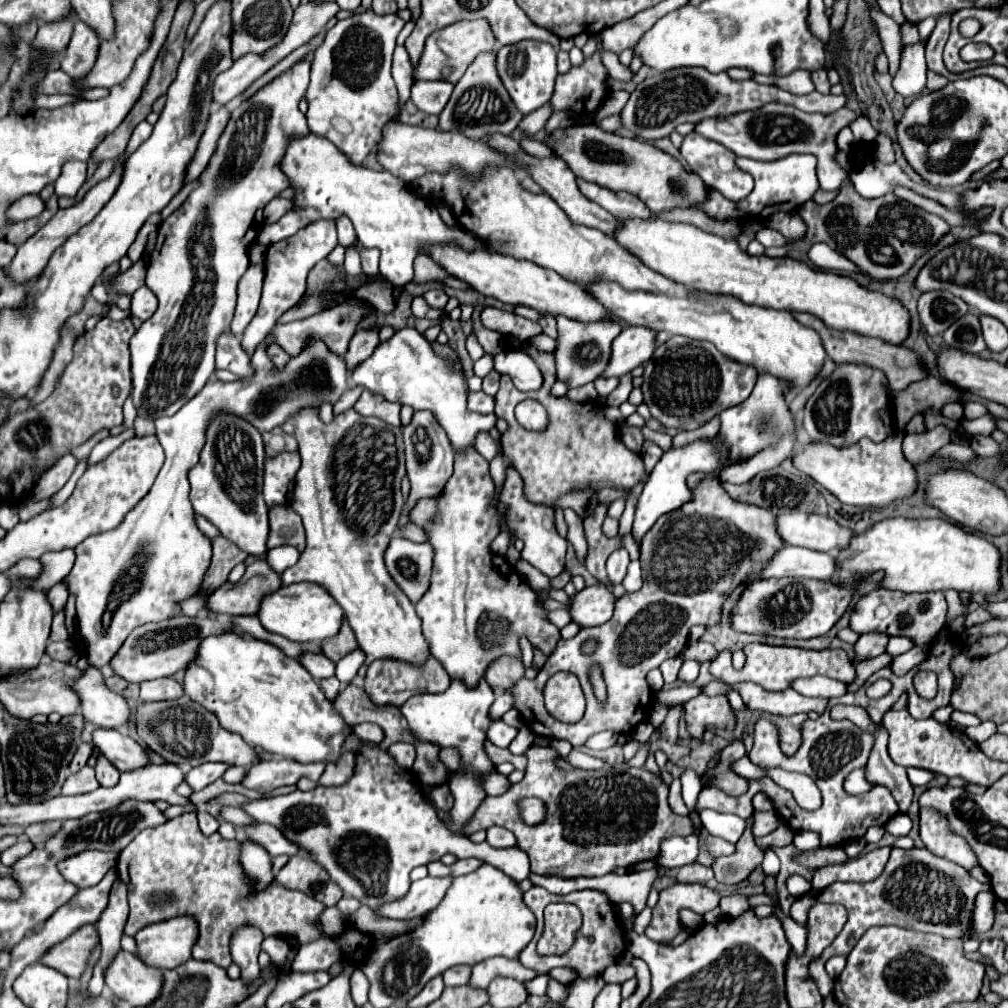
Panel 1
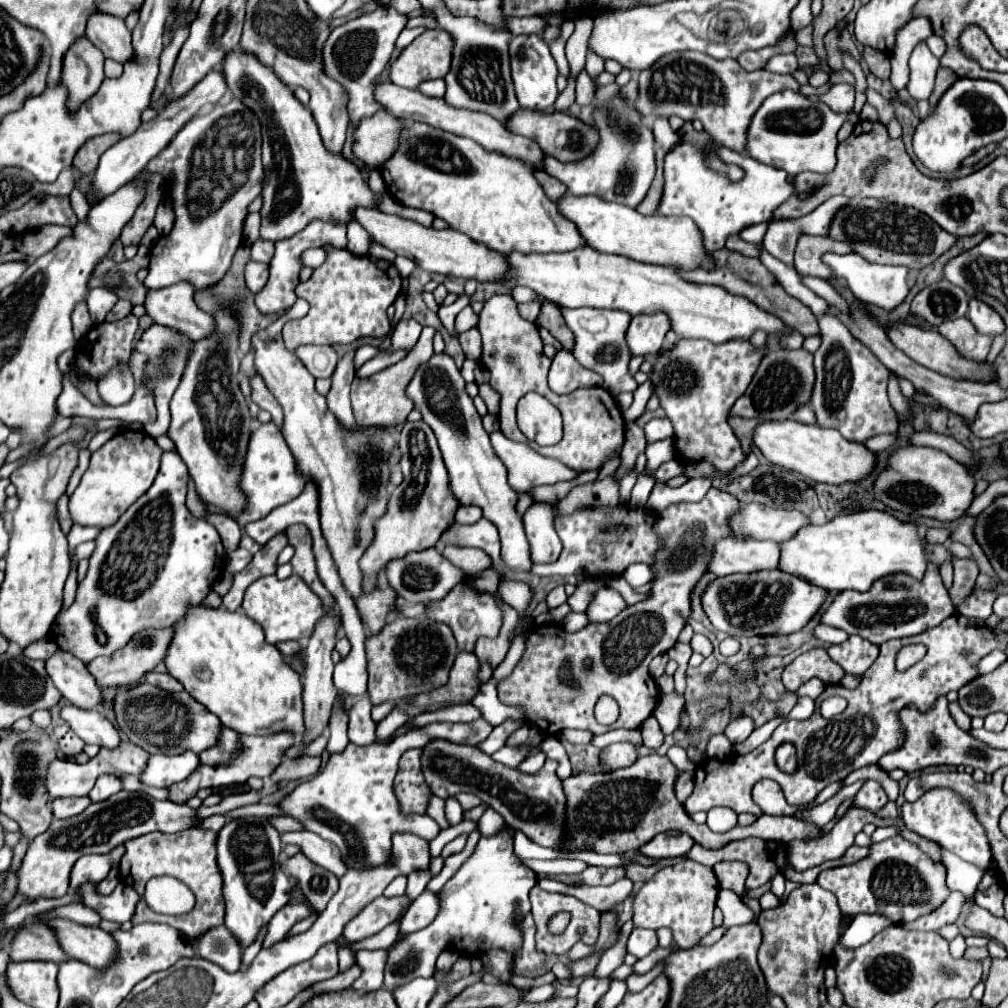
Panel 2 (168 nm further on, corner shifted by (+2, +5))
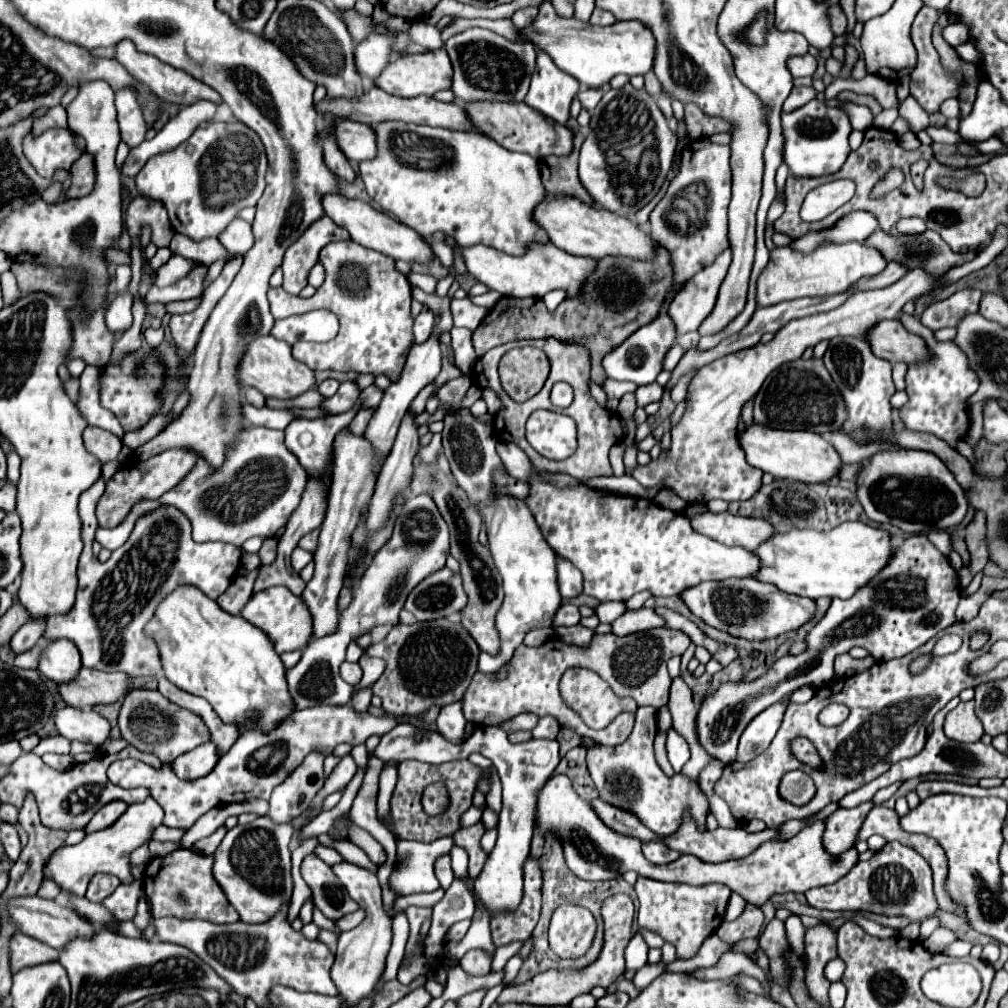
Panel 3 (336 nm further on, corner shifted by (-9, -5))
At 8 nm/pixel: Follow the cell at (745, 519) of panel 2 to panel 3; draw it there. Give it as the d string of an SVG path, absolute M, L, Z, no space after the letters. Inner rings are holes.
M695 513L691 517L691 527L695 533L711 537L723 545L739 545L743 549L757 549L763 541L773 535L773 527L763 519L737 517L731 513Z

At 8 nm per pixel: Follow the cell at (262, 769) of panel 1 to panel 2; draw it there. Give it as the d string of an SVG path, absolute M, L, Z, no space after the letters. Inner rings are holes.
M296 757L296 759L282 761L270 775L270 781L280 783L280 781L304 779L316 775L318 769L320 769L320 757Z

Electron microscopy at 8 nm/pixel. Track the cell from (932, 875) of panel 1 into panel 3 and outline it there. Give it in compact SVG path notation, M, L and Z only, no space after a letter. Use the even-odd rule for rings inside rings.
M899 841L887 843L881 851L877 851L869 861L857 863L855 869L851 869L843 879L839 879L833 885L815 887L805 893L807 903L817 909L831 909L831 911L871 911L879 915L905 915L911 919L911 925L905 927L903 937L905 939L917 939L919 937L919 925L931 917L937 911L937 901L933 895L933 879L931 879L931 867L929 863L911 847L901 845Z

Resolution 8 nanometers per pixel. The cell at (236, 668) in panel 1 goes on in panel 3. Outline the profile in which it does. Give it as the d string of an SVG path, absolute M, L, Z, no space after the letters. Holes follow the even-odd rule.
M181 585L179 589L173 589L157 605L155 615L145 625L145 633L157 643L165 677L171 683L175 683L179 689L205 697L223 723L243 725L245 715L249 711L259 711L259 719L249 723L249 729L269 731L283 717L293 713L293 701L291 695L287 693L287 683L285 683L285 667L279 655L275 653L275 649L271 647L269 637L265 637L261 629L253 627L241 615L227 615L201 589L195 589L193 585Z

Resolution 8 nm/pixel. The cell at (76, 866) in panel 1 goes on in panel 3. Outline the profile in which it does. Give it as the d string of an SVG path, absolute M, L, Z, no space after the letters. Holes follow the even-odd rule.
M97 873L87 889L87 899L89 901L103 901L105 897L109 897L117 887L121 885L121 881L115 875L107 875L107 873Z

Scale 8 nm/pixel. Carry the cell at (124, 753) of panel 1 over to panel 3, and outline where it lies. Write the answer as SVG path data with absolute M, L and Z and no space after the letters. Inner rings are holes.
M75 707L55 709L55 729L67 739L101 745L109 739L109 721L95 711L83 711Z

